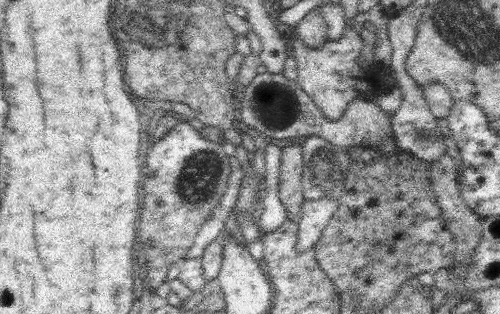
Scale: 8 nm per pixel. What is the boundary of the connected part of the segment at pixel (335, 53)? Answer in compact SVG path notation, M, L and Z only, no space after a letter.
M293 28L293 34L287 34L287 42L289 42L289 52L297 62L297 80L295 84L309 96L309 100L315 102L315 106L321 110L323 118L327 118L329 122L337 122L341 120L341 116L345 114L345 110L349 108L349 100L361 98L361 100L375 100L381 92L389 90L389 86L379 86L377 76L379 76L379 64L371 64L367 68L359 68L357 64L357 56L361 54L363 42L359 38L357 30L347 30L345 34L335 40L335 42L325 42L321 48L309 48L305 46Z

